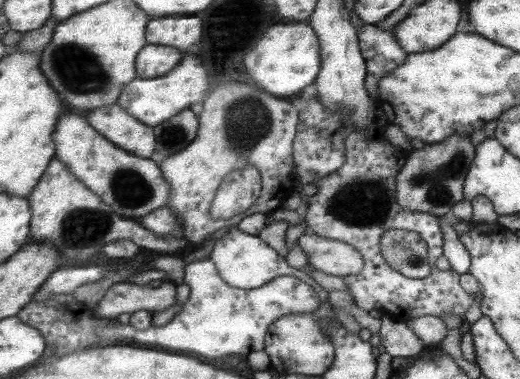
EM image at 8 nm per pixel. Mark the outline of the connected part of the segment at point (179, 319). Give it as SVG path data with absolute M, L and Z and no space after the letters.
M211 259L186 264L184 273L183 284L189 286L189 298L165 326L151 325L147 330L137 331L131 323L112 321L100 328L99 336L102 341L137 340L141 344L149 344L153 348L157 346L167 352L193 352L207 358L223 358L233 354L246 358L251 352L265 350L266 336L272 324L280 322L287 315L313 313L321 305L321 298L315 289L295 276L279 276L258 290L244 291L243 288L227 285Z

